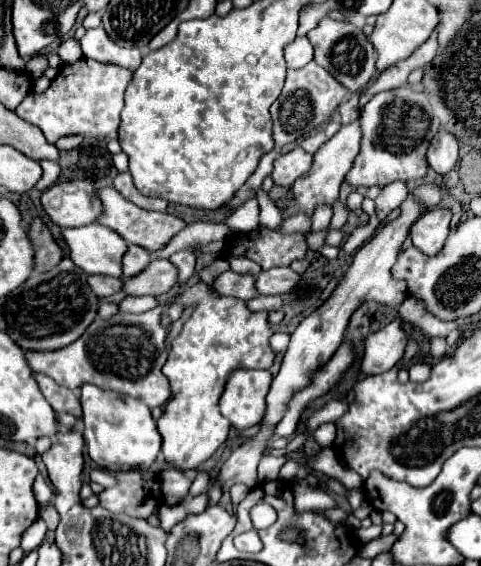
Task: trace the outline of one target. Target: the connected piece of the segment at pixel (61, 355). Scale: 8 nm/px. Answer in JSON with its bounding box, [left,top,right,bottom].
[27,307,171,409]

